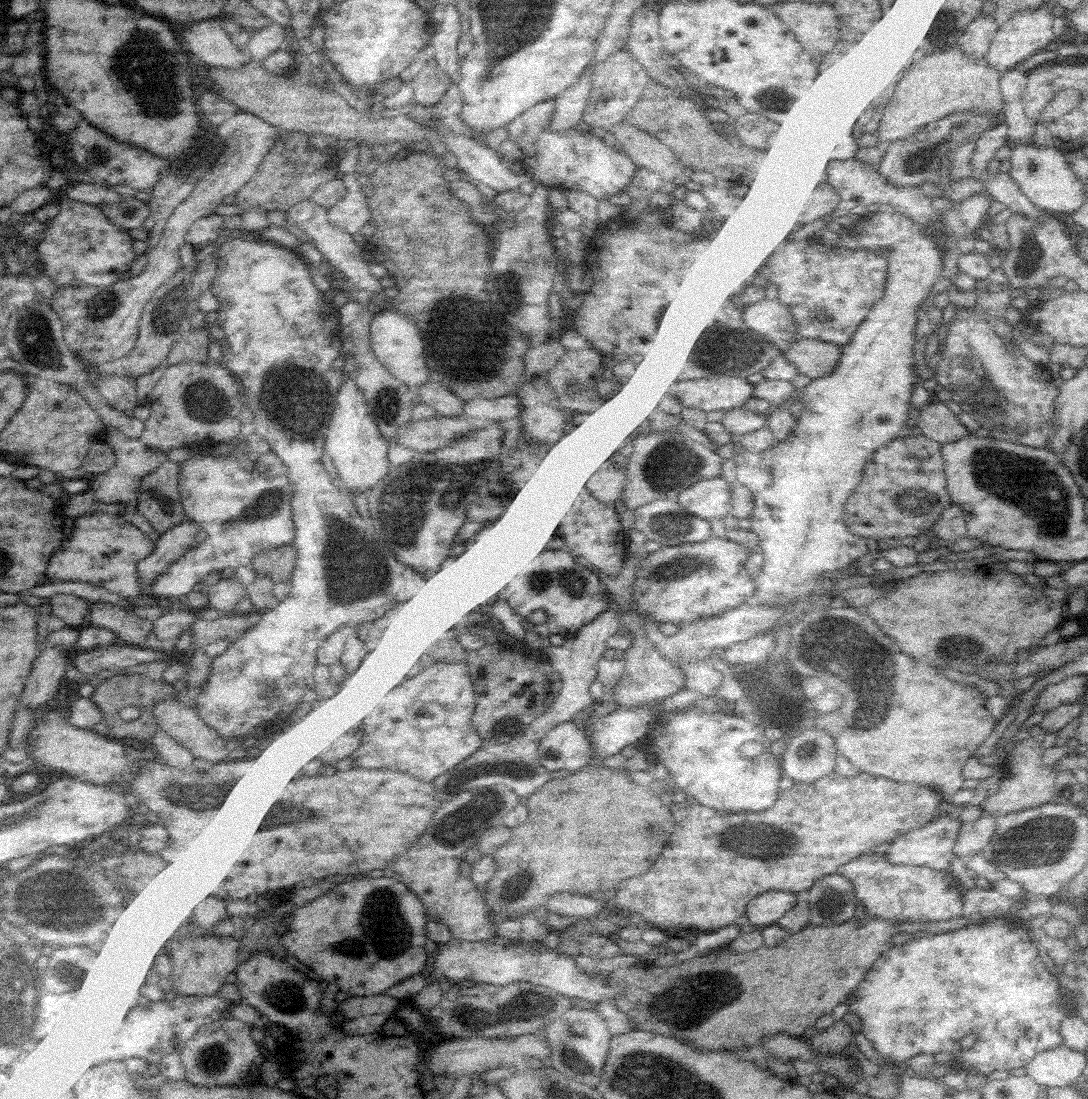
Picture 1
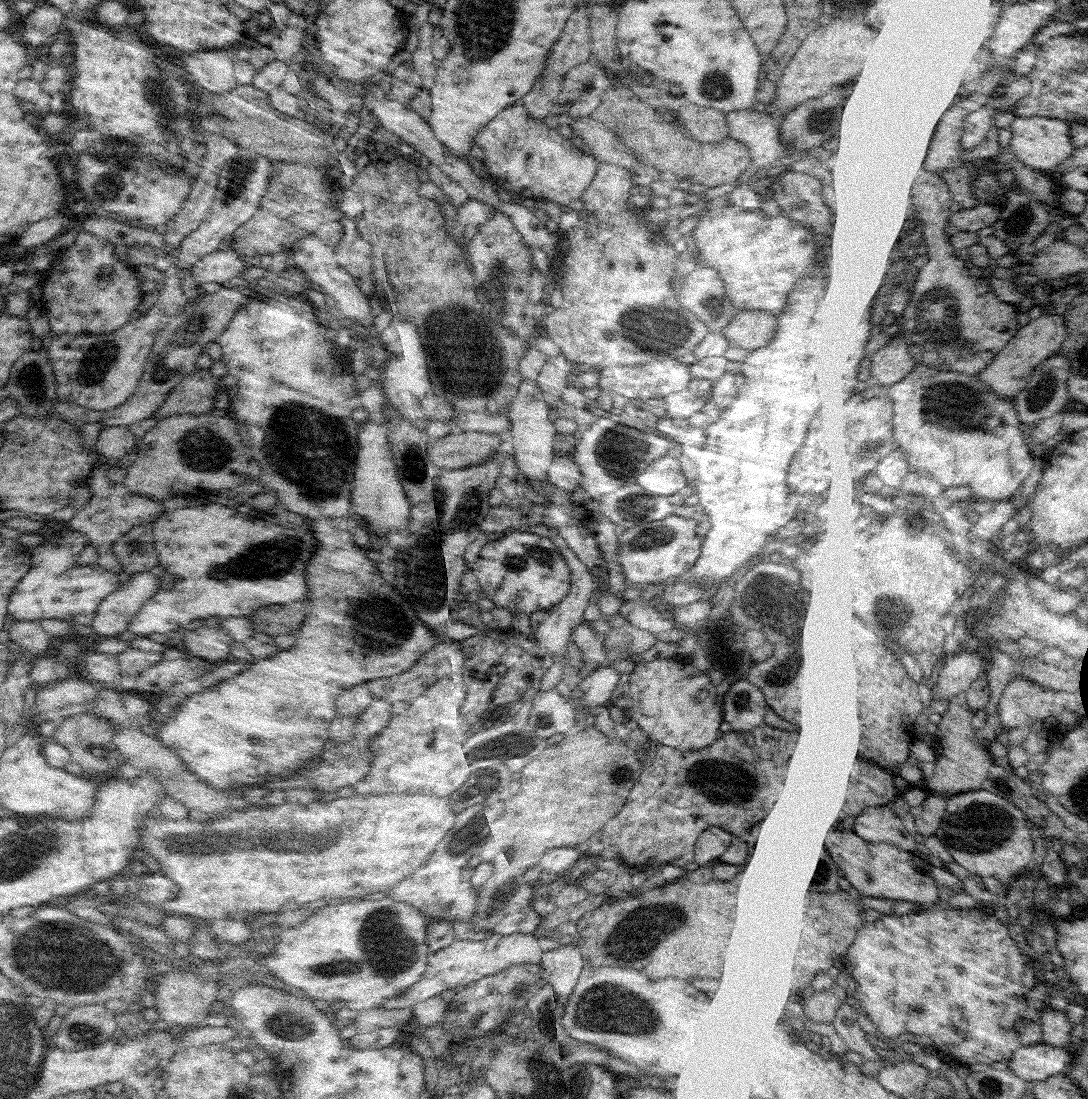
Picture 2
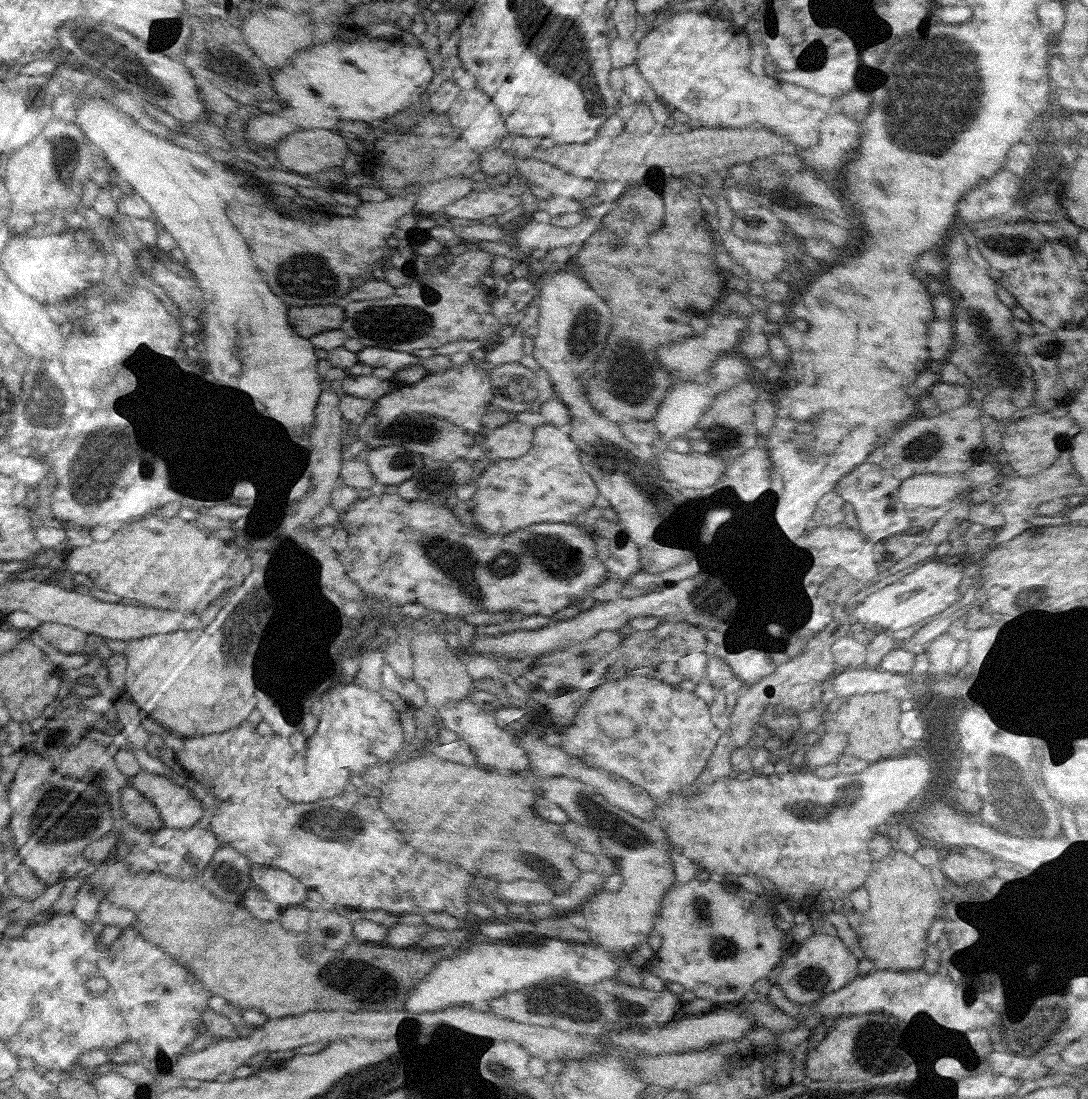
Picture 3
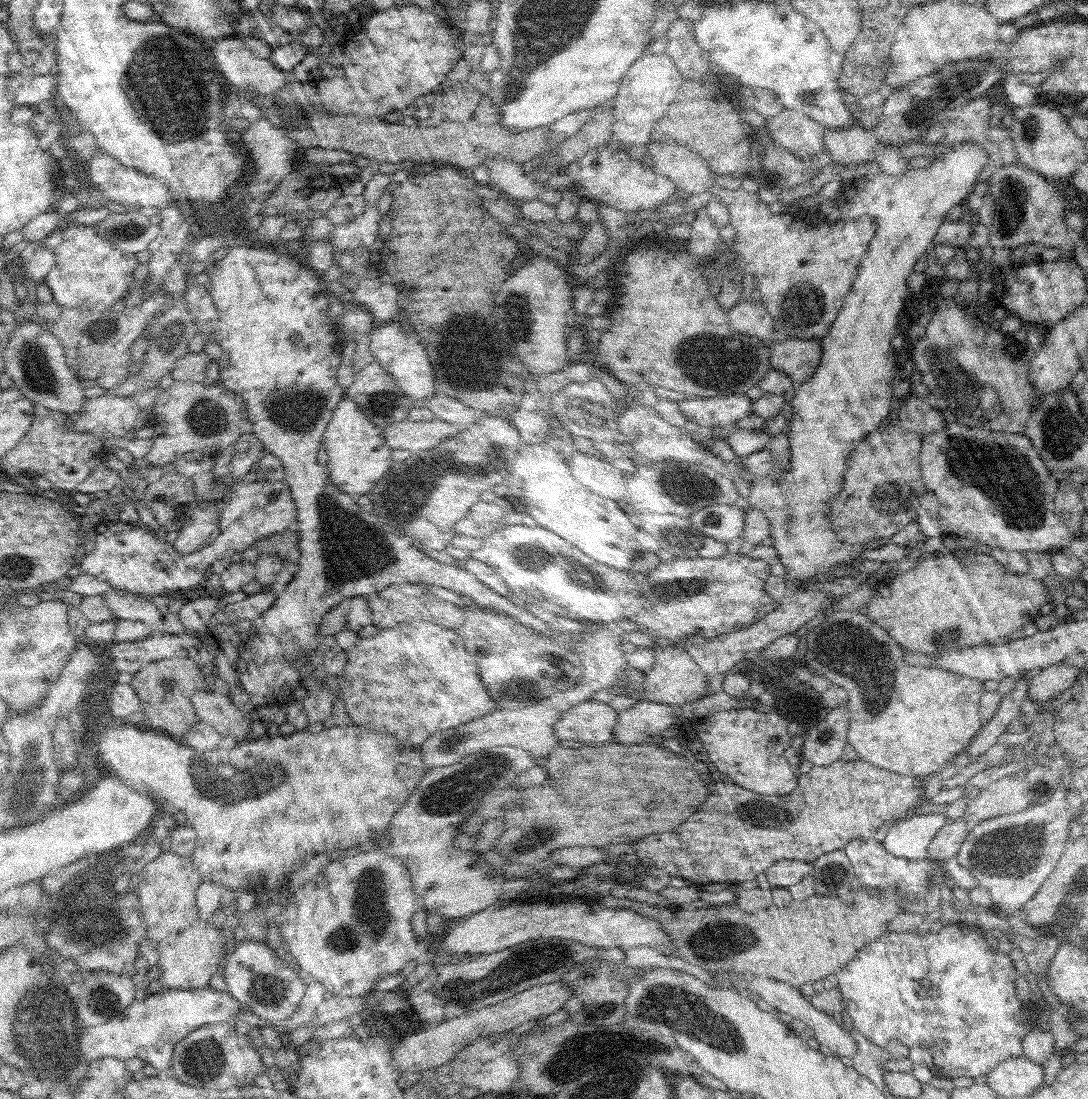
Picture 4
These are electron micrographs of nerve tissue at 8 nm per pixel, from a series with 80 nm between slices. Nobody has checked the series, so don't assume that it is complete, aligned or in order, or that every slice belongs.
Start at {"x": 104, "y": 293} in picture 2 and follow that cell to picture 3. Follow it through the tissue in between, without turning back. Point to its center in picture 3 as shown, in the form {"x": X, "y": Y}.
{"x": 1056, "y": 291}

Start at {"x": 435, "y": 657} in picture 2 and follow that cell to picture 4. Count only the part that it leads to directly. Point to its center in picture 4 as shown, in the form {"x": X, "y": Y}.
{"x": 408, "y": 601}

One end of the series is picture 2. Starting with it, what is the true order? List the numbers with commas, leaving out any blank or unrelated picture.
2, 1, 4, 3

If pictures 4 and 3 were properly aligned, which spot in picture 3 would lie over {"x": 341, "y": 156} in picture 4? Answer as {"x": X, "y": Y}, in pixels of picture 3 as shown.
{"x": 755, "y": 164}

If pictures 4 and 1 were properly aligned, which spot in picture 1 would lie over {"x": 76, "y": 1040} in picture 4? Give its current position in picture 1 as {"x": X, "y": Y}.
{"x": 40, "y": 1009}

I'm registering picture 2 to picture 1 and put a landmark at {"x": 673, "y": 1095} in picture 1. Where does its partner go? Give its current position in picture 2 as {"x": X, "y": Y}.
{"x": 630, "y": 1023}

